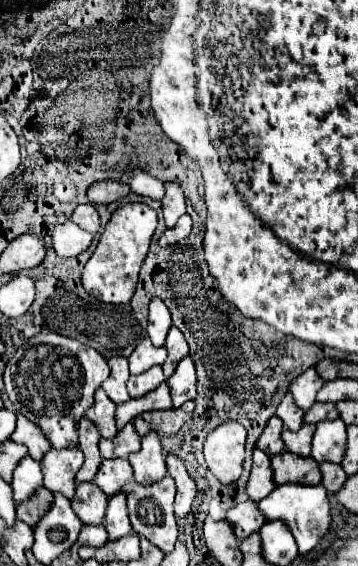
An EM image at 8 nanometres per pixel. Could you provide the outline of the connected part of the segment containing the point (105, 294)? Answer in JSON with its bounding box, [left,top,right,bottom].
[83,202,157,304]

